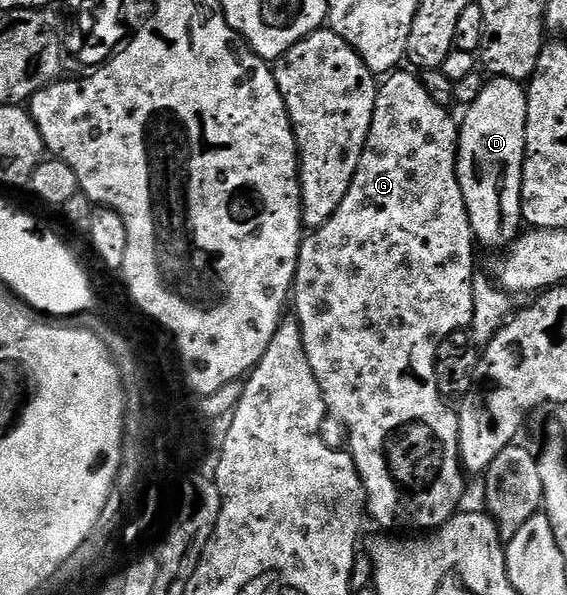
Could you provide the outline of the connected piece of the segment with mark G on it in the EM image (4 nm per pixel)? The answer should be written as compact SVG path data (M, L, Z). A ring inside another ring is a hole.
M396 69L378 84L375 92L375 108L373 121L369 125L369 137L365 141L365 149L361 153L361 161L357 161L357 173L353 173L353 185L349 185L349 193L345 193L345 201L337 205L337 213L325 221L325 225L314 228L304 238L299 247L299 260L293 288L293 315L301 325L301 337L305 345L305 357L309 357L309 365L317 377L323 390L323 400L327 402L328 412L343 422L347 430L346 450L350 451L357 465L357 473L361 477L366 490L368 516L385 531L393 529L413 529L412 531L435 530L454 516L462 506L467 481L463 469L463 461L459 450L459 416L456 408L438 391L435 358L438 346L450 334L470 328L474 317L474 285L475 247L477 240L471 232L469 213L465 205L465 197L459 184L459 128L460 124L451 120L451 111L437 105L433 97L429 97L429 89L425 89L422 78L410 70Z

